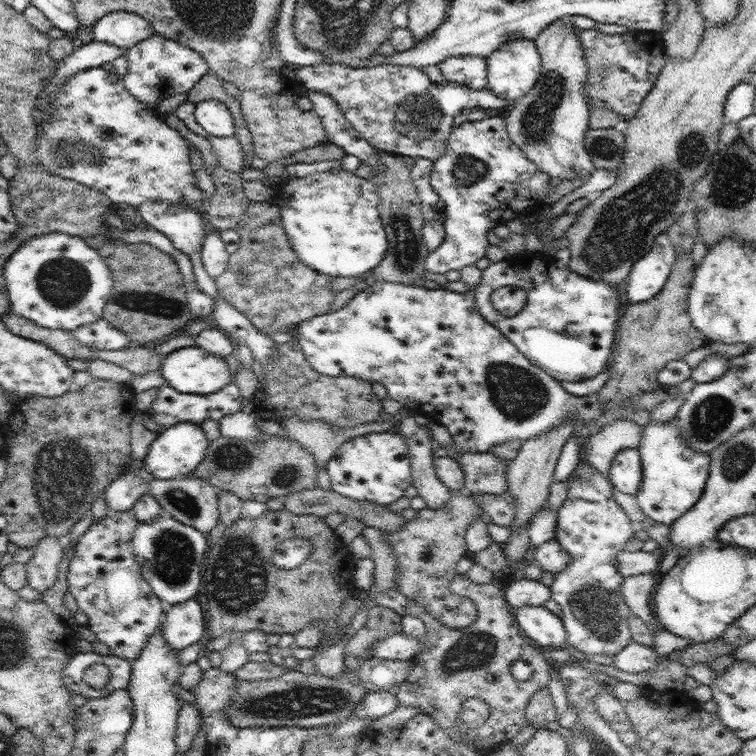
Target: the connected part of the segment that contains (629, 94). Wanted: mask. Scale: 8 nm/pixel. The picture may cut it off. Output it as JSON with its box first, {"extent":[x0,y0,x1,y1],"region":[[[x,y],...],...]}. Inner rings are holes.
{"extent":[575,27,667,120],"region":[[[578,27],[575,34],[583,49],[588,68],[584,90],[589,108],[610,110],[624,120],[635,116],[644,98],[654,87],[667,60],[662,34],[634,30],[623,34],[602,34],[594,28],[583,30]]]}

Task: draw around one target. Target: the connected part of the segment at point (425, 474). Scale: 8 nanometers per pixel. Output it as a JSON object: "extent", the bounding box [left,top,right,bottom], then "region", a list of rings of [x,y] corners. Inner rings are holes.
{"extent":[398,414,451,511],"region":[[[414,414],[402,417],[398,422],[399,432],[408,441],[413,486],[427,506],[438,511],[448,508],[451,491],[438,478],[435,471],[433,448],[436,446],[429,428],[414,419]]]}

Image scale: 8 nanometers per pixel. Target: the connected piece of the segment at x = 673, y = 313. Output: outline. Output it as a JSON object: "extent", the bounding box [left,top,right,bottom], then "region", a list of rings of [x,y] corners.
{"extent":[591,253,710,433],"region":[[[691,253],[676,256],[668,281],[660,293],[644,302],[629,303],[624,316],[617,325],[614,355],[608,367],[612,368],[609,379],[598,393],[608,408],[593,422],[591,432],[596,433],[602,425],[614,423],[616,419],[628,418],[640,426],[650,423],[650,412],[644,408],[632,408],[636,395],[656,389],[658,371],[670,360],[680,360],[684,355],[710,343],[708,337],[691,322],[688,313],[688,291],[692,286],[695,271]]]}

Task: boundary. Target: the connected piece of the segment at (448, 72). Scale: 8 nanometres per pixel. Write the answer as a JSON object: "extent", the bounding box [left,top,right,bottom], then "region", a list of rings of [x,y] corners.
{"extent":[438,56,487,90],"region":[[[449,56],[438,67],[446,82],[462,84],[476,90],[487,88],[487,63],[481,56]]]}

